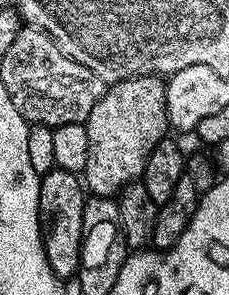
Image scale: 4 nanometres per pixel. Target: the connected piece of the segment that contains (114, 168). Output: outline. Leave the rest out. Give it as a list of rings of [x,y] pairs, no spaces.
[[[148,73],[110,84],[93,105],[86,125],[89,161],[81,172],[86,190],[95,195],[118,196],[125,184],[142,176],[149,153],[168,134],[166,82],[158,74]]]

